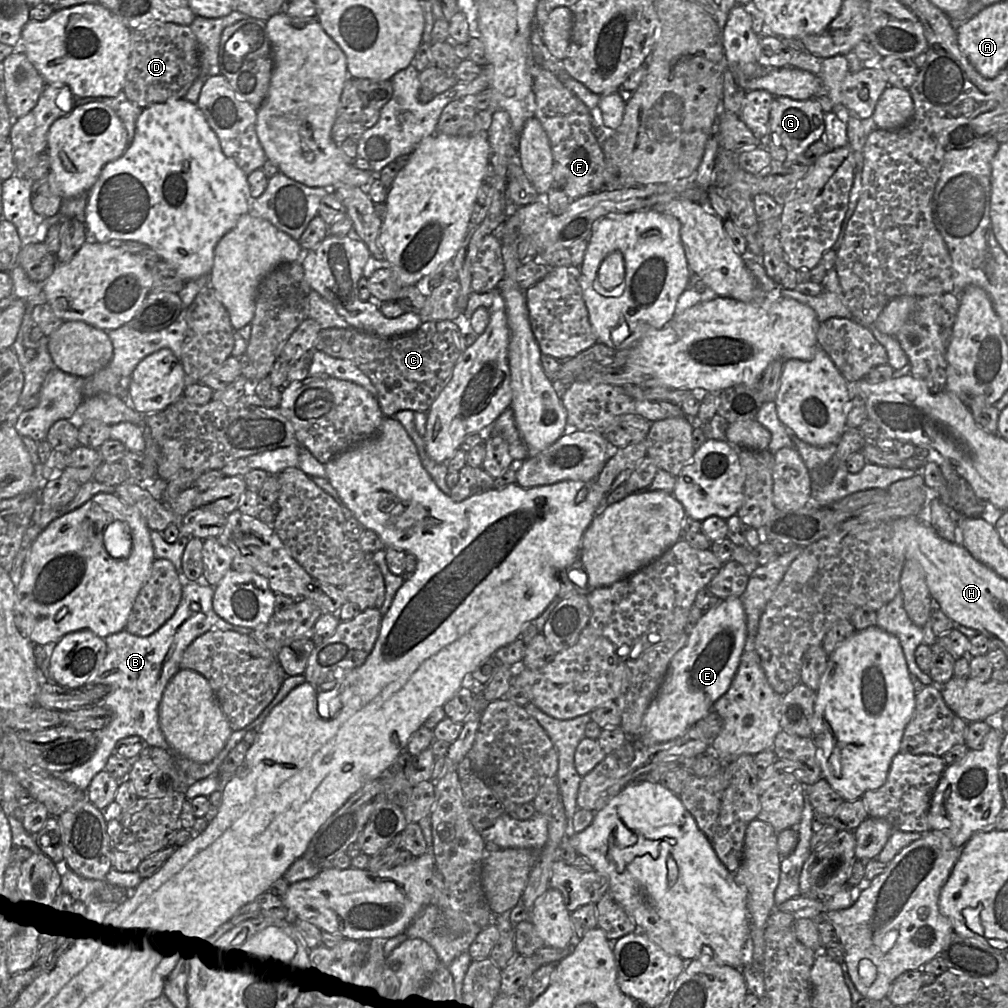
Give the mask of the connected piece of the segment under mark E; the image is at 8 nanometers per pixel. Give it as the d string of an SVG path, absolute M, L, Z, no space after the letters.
M739 597L727 598L716 607L704 613L693 631L688 635L685 646L671 659L664 680L644 714L641 734L638 737L630 738L638 738L643 745L654 745L671 741L682 736L697 721L705 718L712 710L713 704L729 689L739 667L746 637L746 614Z

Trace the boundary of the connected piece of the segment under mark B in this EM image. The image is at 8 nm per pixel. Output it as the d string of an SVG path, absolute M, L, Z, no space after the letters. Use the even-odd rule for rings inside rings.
M179 573L179 579L182 584L182 597L180 603L174 614L155 632L148 636L137 636L129 633L127 630L122 630L113 633L104 638L107 653L106 656L97 670L97 672L86 682L83 687L94 686L97 684L104 684L109 687L109 692L96 704L101 704L111 712L111 720L101 730L92 730L97 732L98 744L92 757L85 763L76 766L70 770L61 773L51 773L59 779L75 785L80 790L86 793L93 777L100 771L105 769L105 765L109 756L113 753L116 743L129 736L140 736L147 745L151 747L160 747L168 751L174 758L176 768L179 773L184 773L189 780L200 780L209 777L212 774L217 774L219 767L229 752L236 746L237 743L242 741L243 737L248 730L240 729L232 731L225 747L222 751L208 763L198 763L188 759L176 751L166 741L159 724L159 704L163 696L163 692L172 679L172 677L180 670L180 661L186 648L200 635L210 630L222 631L235 631L236 625L230 624L221 617L219 617L212 605L214 587L211 585L200 585L195 581L190 581L183 573Z

